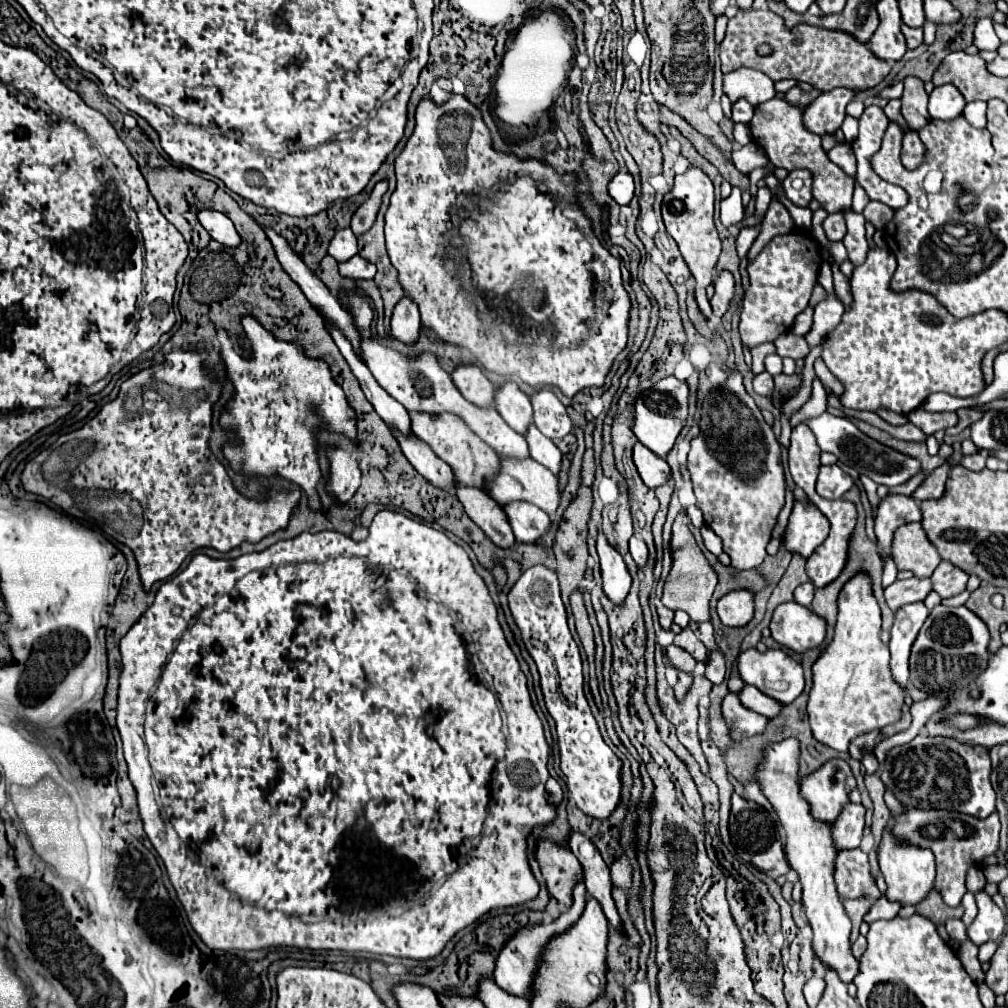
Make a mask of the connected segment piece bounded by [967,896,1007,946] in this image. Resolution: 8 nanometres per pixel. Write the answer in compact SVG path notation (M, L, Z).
M987 896L987 904L983 904L979 900L979 914L977 914L975 922L967 928L967 934L973 944L981 946L989 940L997 942L1001 938L1005 926L1007 926L1007 920L1005 920L1003 912L995 906L991 896Z

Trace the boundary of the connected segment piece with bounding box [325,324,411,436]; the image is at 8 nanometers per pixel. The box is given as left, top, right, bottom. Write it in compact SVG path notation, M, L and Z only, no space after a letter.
M325 324L325 326L327 326L327 330L329 330L329 334L333 336L335 344L339 346L343 358L345 358L347 364L351 366L355 378L359 380L359 384L361 384L367 400L373 404L375 412L383 418L383 422L385 422L389 428L393 428L393 430L409 436L409 434L411 434L409 412L407 412L397 400L393 400L387 392L383 392L383 388L377 384L377 380L373 378L373 374L369 372L369 368L357 358L357 354L353 352L353 348L351 348L349 340L343 336L343 332L339 332L337 328L331 328L329 324Z

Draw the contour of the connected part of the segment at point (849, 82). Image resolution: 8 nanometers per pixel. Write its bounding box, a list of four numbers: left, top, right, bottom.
[721,10,891,92]

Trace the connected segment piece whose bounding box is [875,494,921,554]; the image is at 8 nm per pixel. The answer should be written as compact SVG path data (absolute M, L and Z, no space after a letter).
M887 494L879 502L877 518L875 518L875 534L879 540L879 552L889 554L889 544L895 528L907 522L919 522L921 512L913 496L903 494Z

